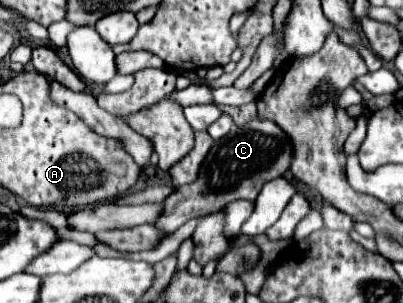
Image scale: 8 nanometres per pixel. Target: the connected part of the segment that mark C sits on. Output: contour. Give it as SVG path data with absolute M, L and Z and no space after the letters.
M251 120L243 128L233 126L227 136L217 140L209 150L199 178L187 186L177 188L163 200L163 216L155 220L155 228L171 234L191 218L199 218L207 212L221 210L235 200L255 200L261 186L277 176L283 176L293 160L291 138L271 120Z

